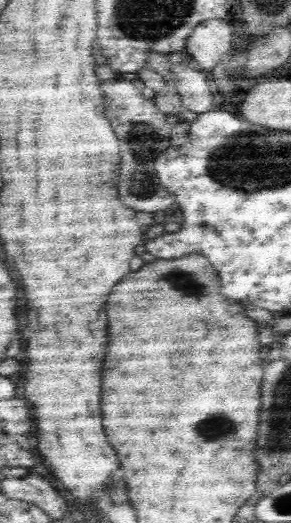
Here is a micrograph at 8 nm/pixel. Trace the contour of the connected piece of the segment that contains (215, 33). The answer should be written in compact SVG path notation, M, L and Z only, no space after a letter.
M209 19L198 25L186 41L187 53L203 72L212 72L223 55L232 52L232 25L227 19Z

